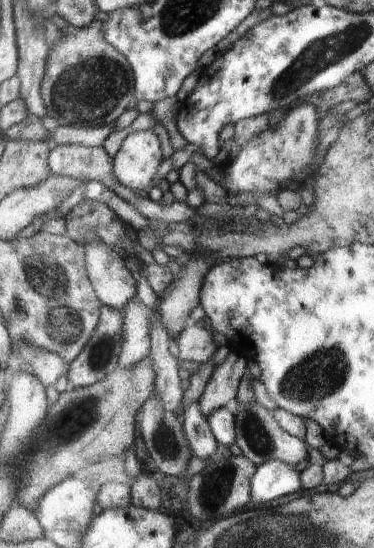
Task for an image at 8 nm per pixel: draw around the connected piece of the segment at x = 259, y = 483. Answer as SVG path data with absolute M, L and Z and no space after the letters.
M267 460L256 467L251 477L250 487L252 500L258 504L265 504L276 498L283 498L295 494L303 488L301 472L278 460Z

